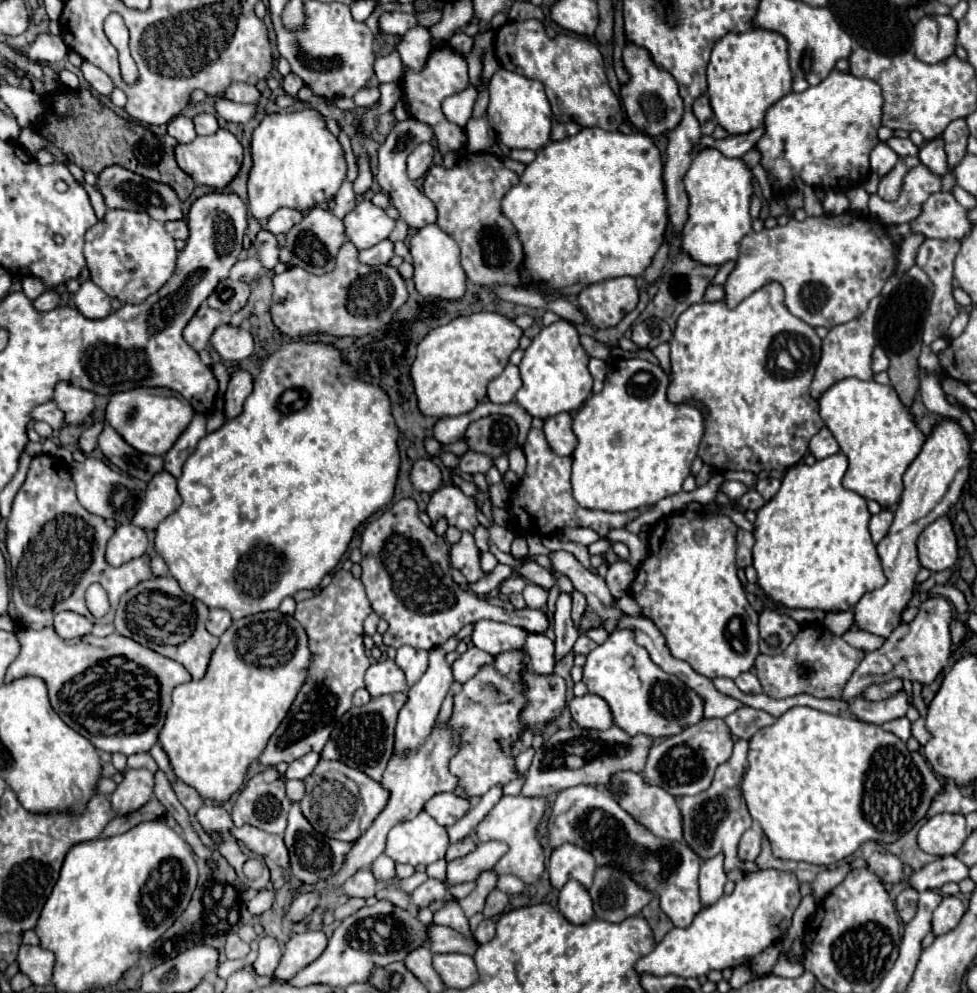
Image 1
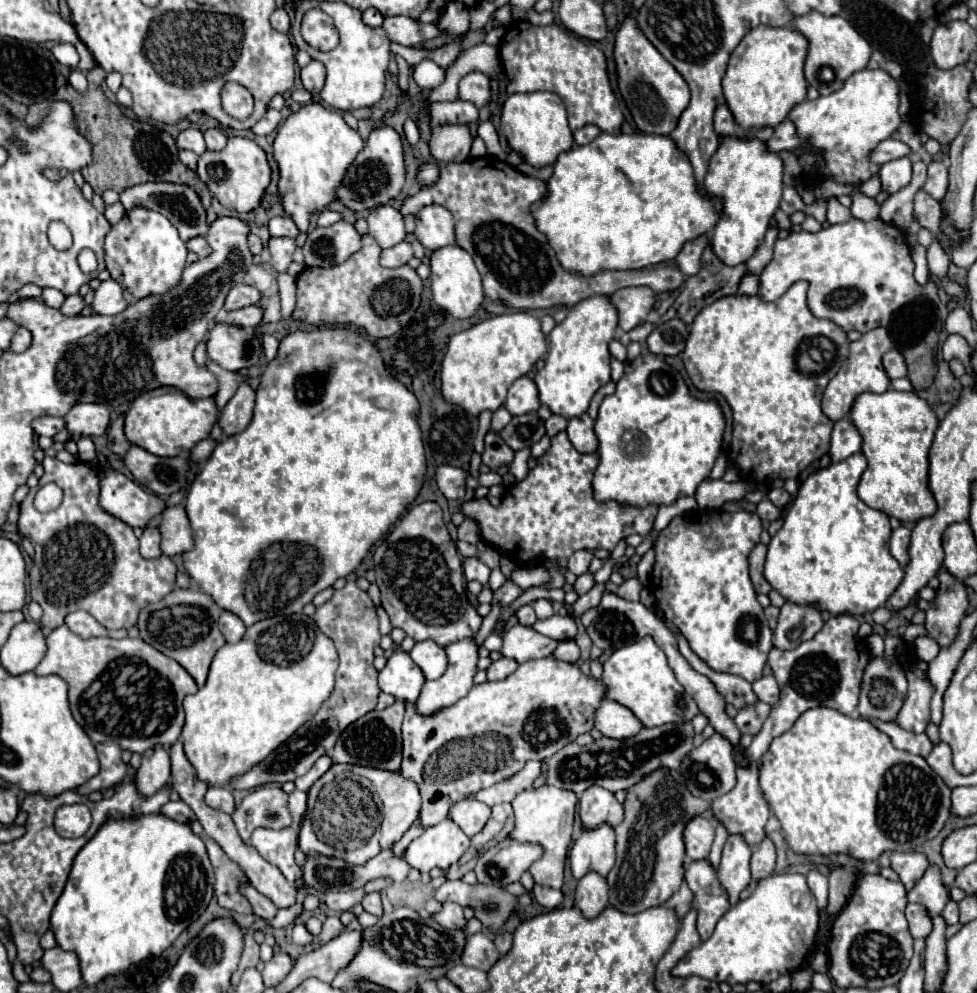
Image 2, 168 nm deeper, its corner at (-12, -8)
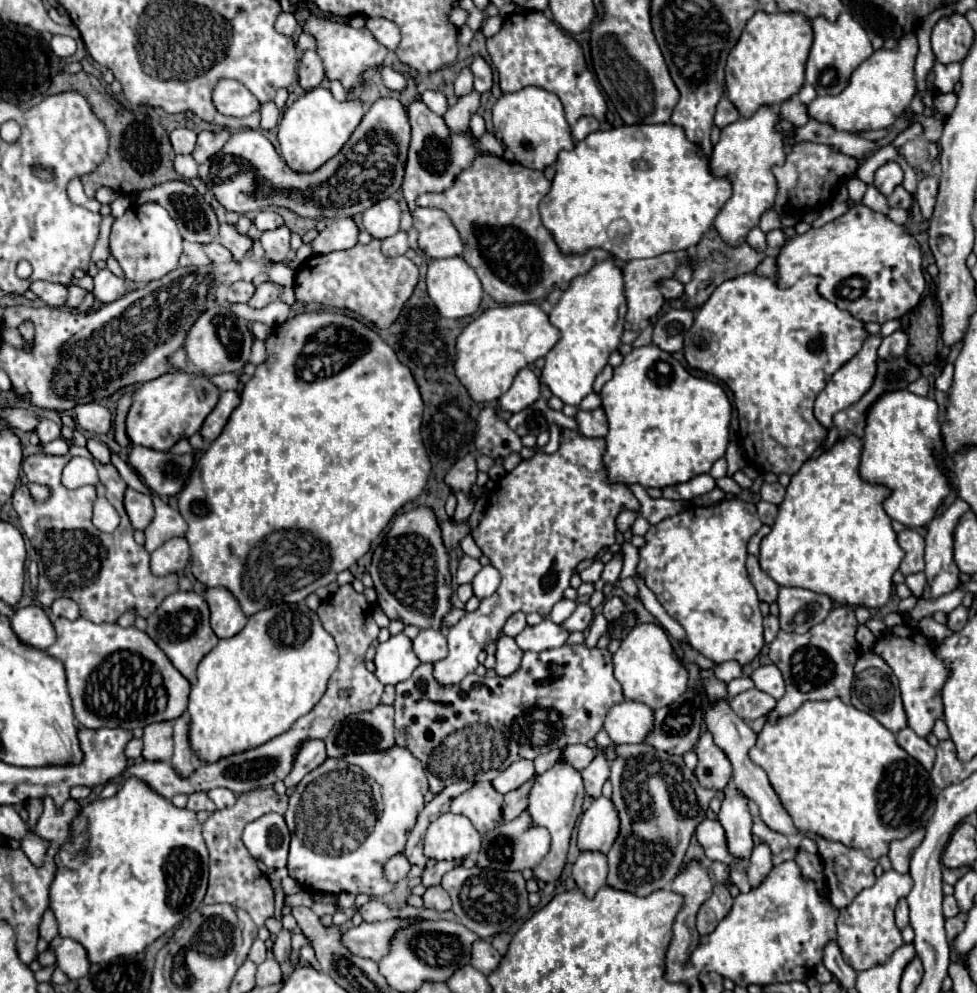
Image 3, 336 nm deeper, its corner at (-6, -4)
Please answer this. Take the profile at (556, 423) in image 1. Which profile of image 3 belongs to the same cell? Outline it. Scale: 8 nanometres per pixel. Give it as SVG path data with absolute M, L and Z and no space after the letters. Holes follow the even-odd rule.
M601 406L591 412L579 410L575 420L579 424L579 434L585 438L599 438L599 436L605 436L605 432L609 430L605 428L605 410Z

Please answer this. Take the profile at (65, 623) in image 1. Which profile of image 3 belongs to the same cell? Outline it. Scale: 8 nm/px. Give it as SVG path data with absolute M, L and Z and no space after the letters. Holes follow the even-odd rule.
M61 598L61 600L55 600L51 604L51 614L53 616L65 616L69 620L77 620L79 618L79 608L73 600L69 598Z

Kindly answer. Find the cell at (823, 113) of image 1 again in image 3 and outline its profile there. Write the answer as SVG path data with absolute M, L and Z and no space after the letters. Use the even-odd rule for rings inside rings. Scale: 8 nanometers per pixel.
M909 32L901 36L897 48L875 50L851 76L849 86L837 96L819 96L807 108L809 116L833 124L837 130L859 132L859 130L881 130L889 128L911 104L915 88L915 58L917 58L917 34Z

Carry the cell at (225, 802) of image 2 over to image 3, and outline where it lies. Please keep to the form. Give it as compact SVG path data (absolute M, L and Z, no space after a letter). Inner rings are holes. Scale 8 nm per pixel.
M213 788L209 792L209 798L215 802L215 806L221 810L221 808L229 808L235 804L235 794L227 788Z

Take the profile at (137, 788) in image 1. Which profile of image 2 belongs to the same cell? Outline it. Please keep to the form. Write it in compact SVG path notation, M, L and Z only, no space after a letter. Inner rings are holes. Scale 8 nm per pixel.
M153 748L143 754L141 766L135 776L135 788L143 792L143 796L153 796L159 792L169 782L171 776L171 764L169 764L169 754L163 748Z

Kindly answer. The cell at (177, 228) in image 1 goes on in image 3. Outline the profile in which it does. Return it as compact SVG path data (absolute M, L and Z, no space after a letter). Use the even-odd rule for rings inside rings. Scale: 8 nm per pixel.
M217 240L211 242L211 244L205 244L203 248L205 248L205 254L211 258L211 262L215 262L215 264L219 264L219 262L225 262L225 264L233 262L231 252L225 246L221 246Z

